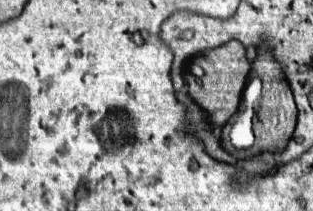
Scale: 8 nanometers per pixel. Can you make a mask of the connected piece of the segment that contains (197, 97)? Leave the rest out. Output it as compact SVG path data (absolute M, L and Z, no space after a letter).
M228 41L212 51L204 51L200 57L194 59L194 63L202 65L204 69L204 77L196 79L196 85L188 85L190 87L190 95L192 99L210 115L210 123L212 127L218 125L226 125L228 119L238 111L240 99L242 99L242 91L246 85L246 77L252 69L248 57L246 57L246 49L240 41Z

